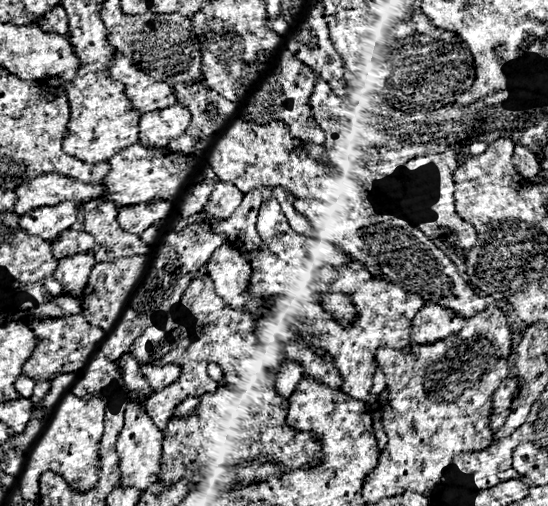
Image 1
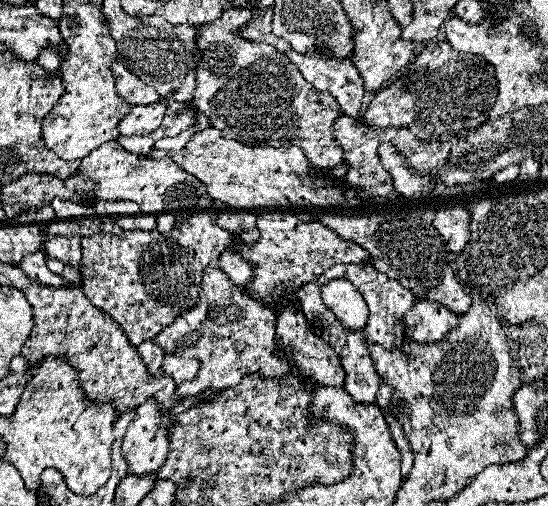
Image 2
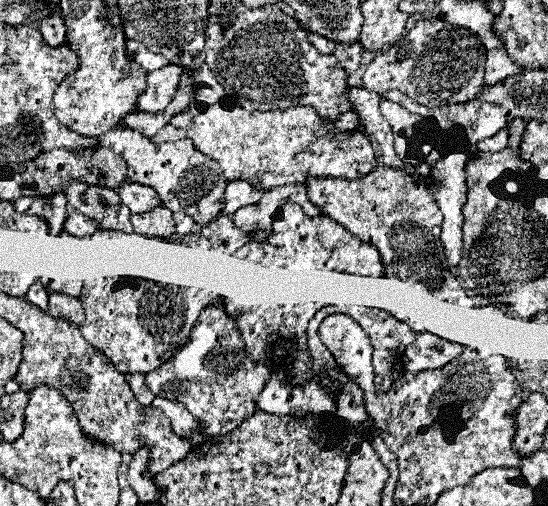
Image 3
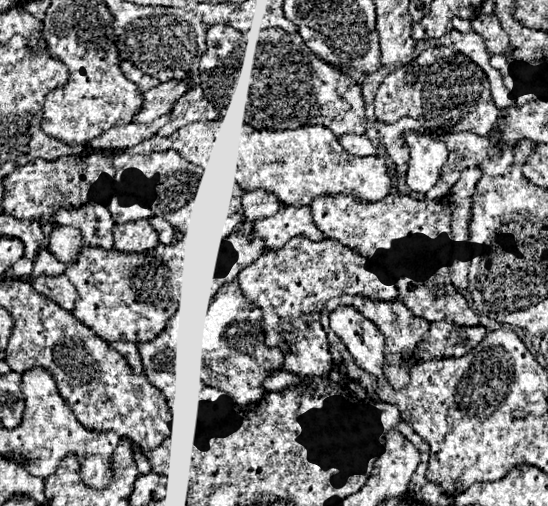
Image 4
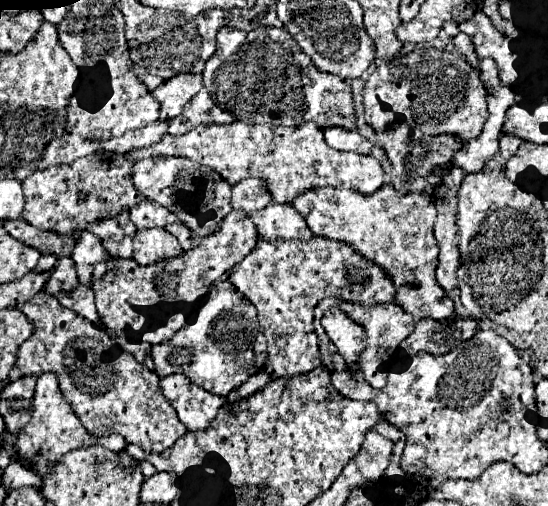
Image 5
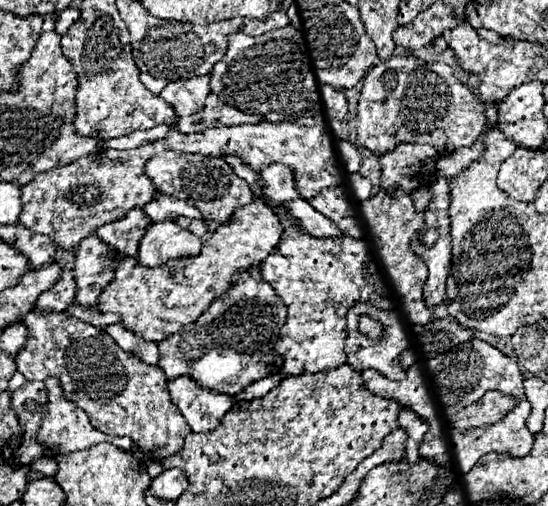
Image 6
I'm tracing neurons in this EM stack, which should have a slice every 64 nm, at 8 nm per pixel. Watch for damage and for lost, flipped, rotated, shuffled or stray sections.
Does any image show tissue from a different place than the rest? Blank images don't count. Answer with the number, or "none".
none

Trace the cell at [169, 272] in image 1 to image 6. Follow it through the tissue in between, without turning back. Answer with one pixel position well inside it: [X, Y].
[157, 304]

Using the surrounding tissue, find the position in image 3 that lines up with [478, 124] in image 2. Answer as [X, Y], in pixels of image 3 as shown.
[469, 90]

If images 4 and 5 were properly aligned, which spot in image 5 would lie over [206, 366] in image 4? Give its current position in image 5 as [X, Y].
[195, 364]

